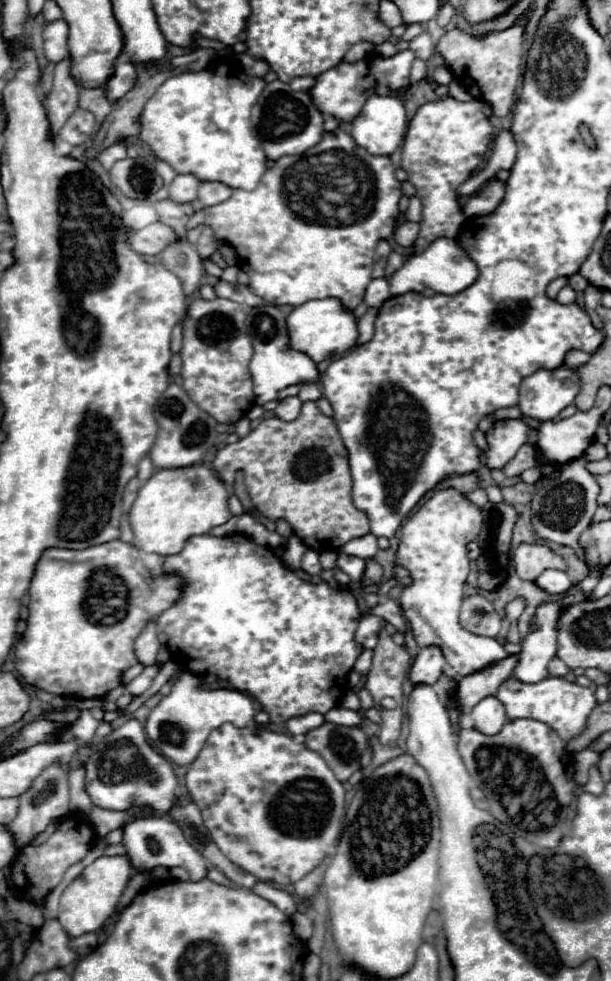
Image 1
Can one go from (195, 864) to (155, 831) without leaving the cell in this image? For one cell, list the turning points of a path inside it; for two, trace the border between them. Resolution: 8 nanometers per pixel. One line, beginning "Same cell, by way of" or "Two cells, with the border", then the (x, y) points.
Same cell, by way of (175, 850)

